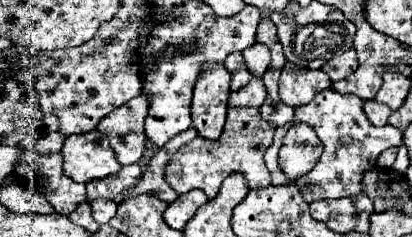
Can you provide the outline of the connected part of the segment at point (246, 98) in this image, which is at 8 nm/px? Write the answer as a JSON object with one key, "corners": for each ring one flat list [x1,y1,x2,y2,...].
{"corners":[[251,78,251,84,233,92,229,98,229,108,259,108,265,102,267,90,261,78]]}

